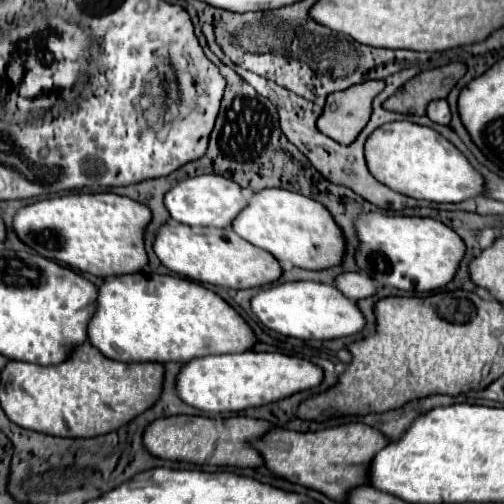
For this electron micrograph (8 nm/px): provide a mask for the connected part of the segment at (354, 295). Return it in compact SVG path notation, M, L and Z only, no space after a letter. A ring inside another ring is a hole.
M340 273L340 275L336 275L332 285L336 289L340 289L340 293L344 293L344 297L348 297L352 301L358 301L358 299L364 299L364 297L370 297L376 293L372 279L364 277L360 273Z

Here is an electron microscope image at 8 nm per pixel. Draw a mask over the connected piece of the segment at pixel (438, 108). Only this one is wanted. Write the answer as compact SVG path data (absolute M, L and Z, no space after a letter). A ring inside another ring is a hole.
M438 99L438 101L428 103L428 113L426 115L440 125L448 125L452 121L452 113L450 113L450 107L448 107L446 99Z

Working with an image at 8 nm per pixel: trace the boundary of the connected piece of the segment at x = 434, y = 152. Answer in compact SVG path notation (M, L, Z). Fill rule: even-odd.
M394 121L382 125L372 133L366 145L368 167L376 179L384 181L390 189L396 189L408 197L436 201L436 203L460 203L470 197L486 193L486 179L472 163L438 131L422 127L410 121Z

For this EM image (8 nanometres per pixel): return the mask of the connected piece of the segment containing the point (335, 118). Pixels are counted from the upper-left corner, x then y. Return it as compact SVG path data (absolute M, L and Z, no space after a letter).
M366 81L364 85L354 85L344 93L332 93L318 119L318 129L340 145L354 143L370 121L372 101L384 85L384 81Z

